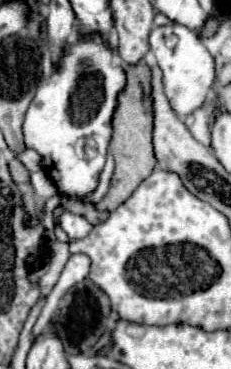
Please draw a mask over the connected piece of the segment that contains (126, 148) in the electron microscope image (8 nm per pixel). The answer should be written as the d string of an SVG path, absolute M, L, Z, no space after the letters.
M143 60L137 66L127 68L127 86L119 94L119 104L113 116L113 138L109 144L109 152L115 158L115 172L113 172L109 192L101 202L95 204L99 212L113 212L117 206L121 206L157 166L157 160L153 156L153 144L151 144L153 110L151 110L151 98L149 98L151 94L149 78L151 78L149 66Z

